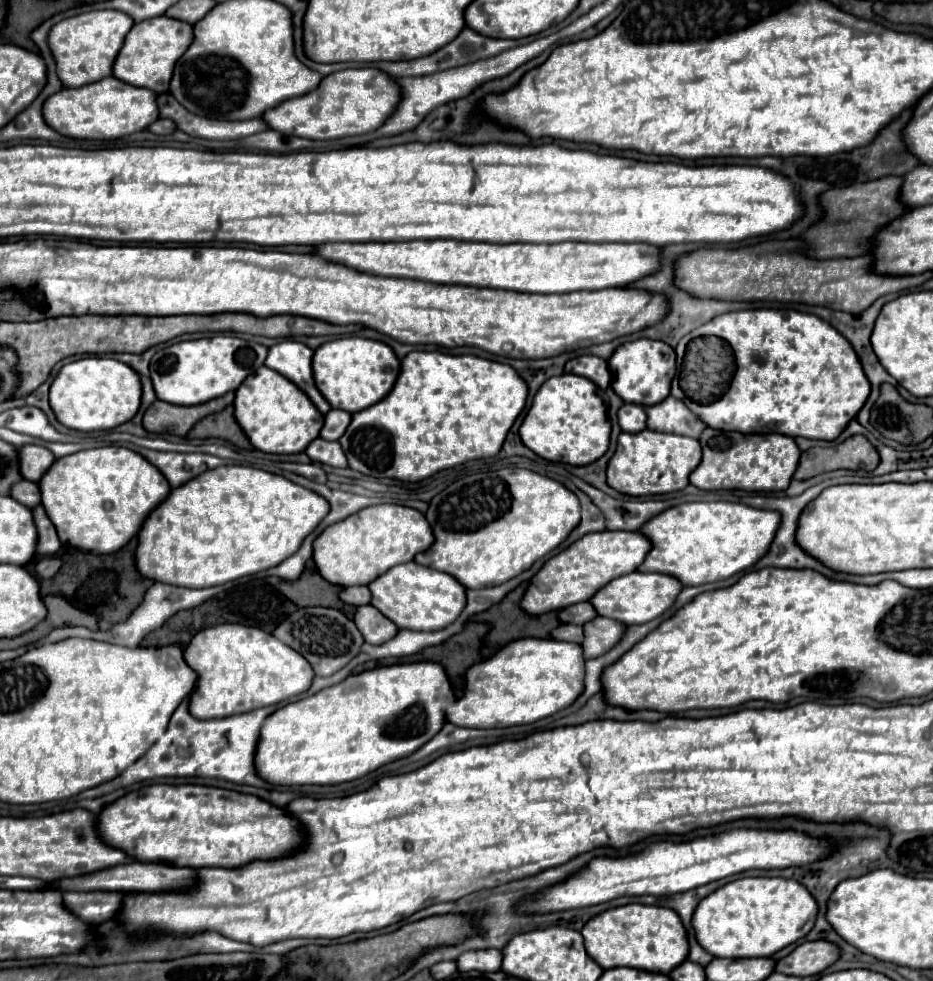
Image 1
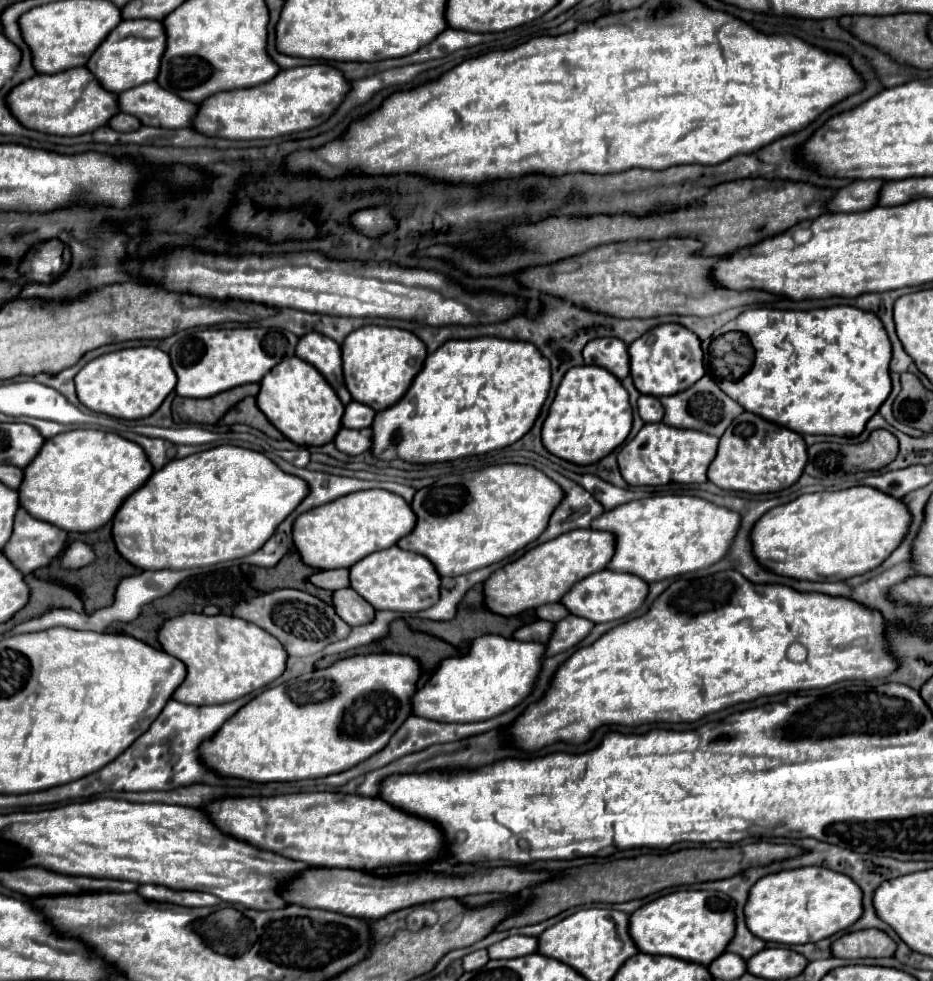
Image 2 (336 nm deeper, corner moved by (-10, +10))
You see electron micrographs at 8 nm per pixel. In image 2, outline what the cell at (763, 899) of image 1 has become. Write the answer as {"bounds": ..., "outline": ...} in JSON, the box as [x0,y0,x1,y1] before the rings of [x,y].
{"bounds":[745,866,863,944],"outline":[[[807,866],[797,870],[781,870],[761,878],[749,892],[745,916],[749,930],[765,940],[779,944],[807,944],[829,938],[847,930],[863,914],[863,892],[845,874]]]}

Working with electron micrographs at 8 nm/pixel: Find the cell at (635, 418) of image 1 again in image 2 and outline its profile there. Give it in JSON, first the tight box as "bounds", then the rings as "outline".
{"bounds":[639,396,663,422],"outline":[[[639,396],[639,416],[643,422],[661,422],[663,420],[663,406],[657,396]]]}

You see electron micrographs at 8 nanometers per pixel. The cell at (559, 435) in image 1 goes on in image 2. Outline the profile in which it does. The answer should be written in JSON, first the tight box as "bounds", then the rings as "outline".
{"bounds":[543,366,633,464],"outline":[[[595,366],[571,368],[557,390],[557,396],[549,408],[549,416],[543,424],[543,444],[545,448],[573,464],[595,464],[617,446],[625,442],[633,426],[633,408],[629,404],[629,394],[621,380],[611,376],[611,372]]]}

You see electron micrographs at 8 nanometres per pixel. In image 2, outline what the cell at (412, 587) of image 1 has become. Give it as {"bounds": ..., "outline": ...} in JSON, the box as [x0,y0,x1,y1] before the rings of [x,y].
{"bounds":[351,546,439,612],"outline":[[[397,546],[369,554],[351,566],[351,588],[363,596],[375,610],[421,612],[439,600],[439,574],[421,554]]]}

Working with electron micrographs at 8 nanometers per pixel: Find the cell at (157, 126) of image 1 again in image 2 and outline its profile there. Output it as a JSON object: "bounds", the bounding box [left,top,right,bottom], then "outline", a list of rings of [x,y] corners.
{"bounds":[107,114,141,132],"outline":[[[115,114],[115,116],[109,120],[107,126],[113,128],[113,130],[117,130],[117,132],[133,132],[133,130],[137,130],[141,124],[139,124],[139,120],[137,120],[135,116]]]}

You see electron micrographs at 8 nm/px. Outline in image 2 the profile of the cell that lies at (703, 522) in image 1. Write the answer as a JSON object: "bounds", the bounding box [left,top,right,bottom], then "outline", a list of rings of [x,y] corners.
{"bounds":[591,494,739,584],"outline":[[[667,494],[633,500],[611,512],[603,512],[603,516],[597,516],[591,522],[591,528],[615,536],[615,554],[607,564],[607,570],[635,574],[651,584],[719,562],[735,538],[739,520],[737,512],[719,508],[703,498]]]}

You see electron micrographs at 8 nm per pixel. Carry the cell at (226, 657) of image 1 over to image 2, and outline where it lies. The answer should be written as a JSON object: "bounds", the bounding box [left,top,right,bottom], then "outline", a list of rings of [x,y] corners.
{"bounds":[157,614,287,706],"outline":[[[181,614],[159,628],[157,640],[167,654],[187,666],[185,680],[173,692],[173,698],[183,704],[201,706],[237,700],[279,678],[287,662],[287,654],[275,636],[233,615]]]}

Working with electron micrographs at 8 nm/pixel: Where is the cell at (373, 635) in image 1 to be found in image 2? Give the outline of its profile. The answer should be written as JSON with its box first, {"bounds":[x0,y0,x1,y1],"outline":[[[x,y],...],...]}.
{"bounds":[333,588,375,622],"outline":[[[351,588],[333,592],[333,608],[345,622],[371,622],[375,618],[375,608]]]}

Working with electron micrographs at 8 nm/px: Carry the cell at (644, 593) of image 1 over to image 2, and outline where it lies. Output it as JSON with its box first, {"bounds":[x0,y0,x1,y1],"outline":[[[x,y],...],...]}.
{"bounds":[559,570,649,624],"outline":[[[601,570],[597,574],[591,574],[587,578],[579,580],[559,602],[573,616],[587,618],[593,624],[599,624],[599,622],[619,620],[619,618],[625,618],[627,614],[635,612],[643,604],[647,592],[649,592],[649,584],[643,582],[639,576],[623,574],[623,572],[611,572],[611,570]]]}

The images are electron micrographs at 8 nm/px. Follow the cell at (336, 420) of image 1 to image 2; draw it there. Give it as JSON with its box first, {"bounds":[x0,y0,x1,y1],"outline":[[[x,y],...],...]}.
{"bounds":[343,400,375,428],"outline":[[[351,400],[345,408],[345,414],[343,414],[343,426],[345,428],[367,428],[373,424],[373,418],[375,418],[373,408]]]}

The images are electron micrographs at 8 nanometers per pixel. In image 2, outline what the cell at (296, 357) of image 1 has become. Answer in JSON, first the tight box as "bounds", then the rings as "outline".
{"bounds":[297,332,351,404],"outline":[[[309,332],[299,338],[297,344],[297,356],[315,366],[325,380],[335,388],[337,396],[341,398],[343,404],[351,402],[351,394],[345,388],[343,382],[343,370],[341,370],[341,346],[317,332]]]}

